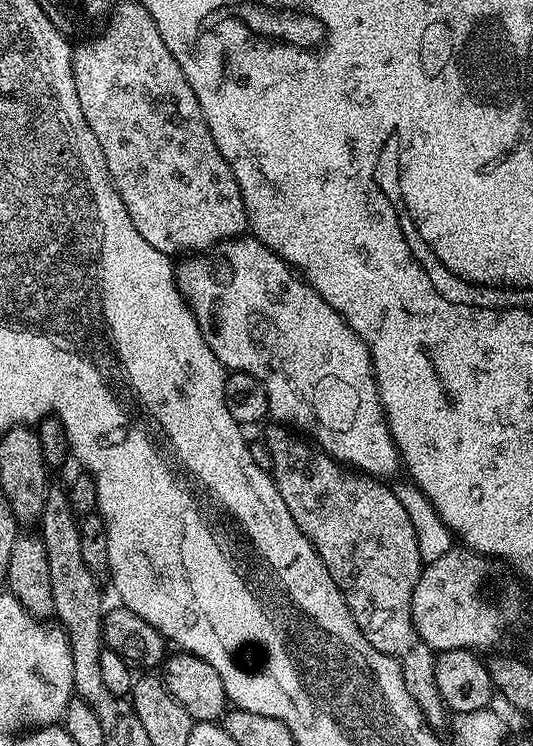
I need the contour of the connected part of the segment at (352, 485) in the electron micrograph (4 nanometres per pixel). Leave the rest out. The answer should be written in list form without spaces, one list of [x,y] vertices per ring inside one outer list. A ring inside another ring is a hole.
[[[272,427],[276,428],[269,430],[266,445],[272,459],[270,471],[282,494],[282,502],[286,502],[290,514],[294,514],[294,522],[298,522],[298,530],[302,530],[302,534],[314,546],[318,558],[322,558],[326,570],[330,570],[330,578],[334,578],[338,590],[342,590],[342,598],[354,622],[358,622],[358,630],[362,630],[366,642],[370,642],[374,650],[382,650],[382,654],[400,663],[406,690],[410,690],[425,721],[433,729],[440,730],[444,724],[446,709],[444,699],[438,692],[438,682],[434,682],[437,653],[430,646],[426,646],[426,642],[422,642],[412,617],[414,586],[418,586],[422,557],[414,526],[410,523],[410,514],[406,514],[402,502],[398,502],[395,491],[384,485],[387,483],[349,470],[333,456],[315,446],[309,446],[287,427]]]

